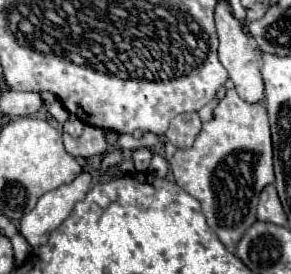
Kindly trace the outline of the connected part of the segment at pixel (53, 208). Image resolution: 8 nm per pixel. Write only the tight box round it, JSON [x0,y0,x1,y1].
[19,171,91,247]

